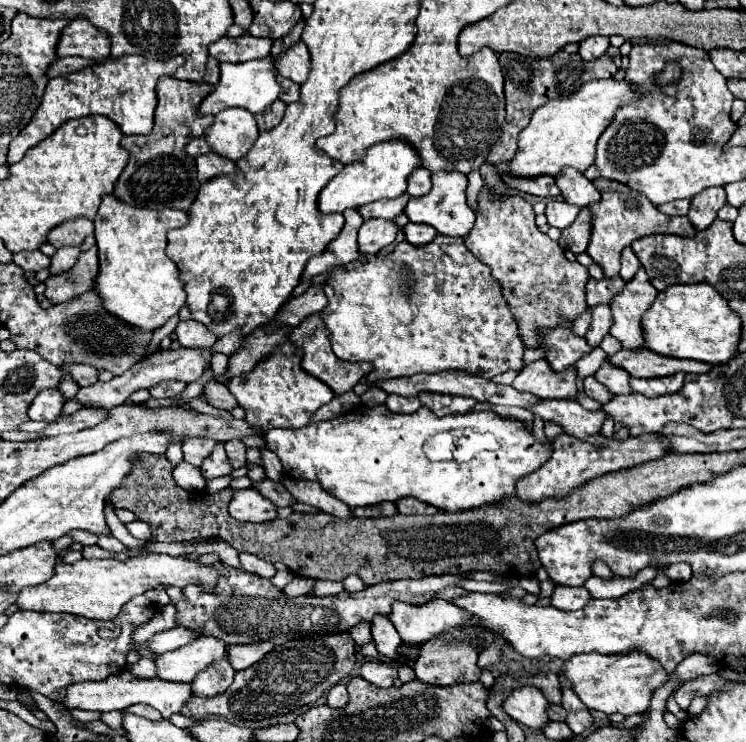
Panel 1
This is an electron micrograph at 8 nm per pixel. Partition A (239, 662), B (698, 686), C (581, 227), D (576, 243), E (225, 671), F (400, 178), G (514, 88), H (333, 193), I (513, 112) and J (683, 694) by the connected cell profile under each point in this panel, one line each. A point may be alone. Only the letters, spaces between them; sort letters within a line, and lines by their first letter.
A
B J
C D
E
F H
G I

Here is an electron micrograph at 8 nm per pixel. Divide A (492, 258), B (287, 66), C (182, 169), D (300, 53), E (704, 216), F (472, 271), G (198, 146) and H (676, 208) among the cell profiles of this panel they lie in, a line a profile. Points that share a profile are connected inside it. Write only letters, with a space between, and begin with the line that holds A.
A
B D
C
E
F
G
H

